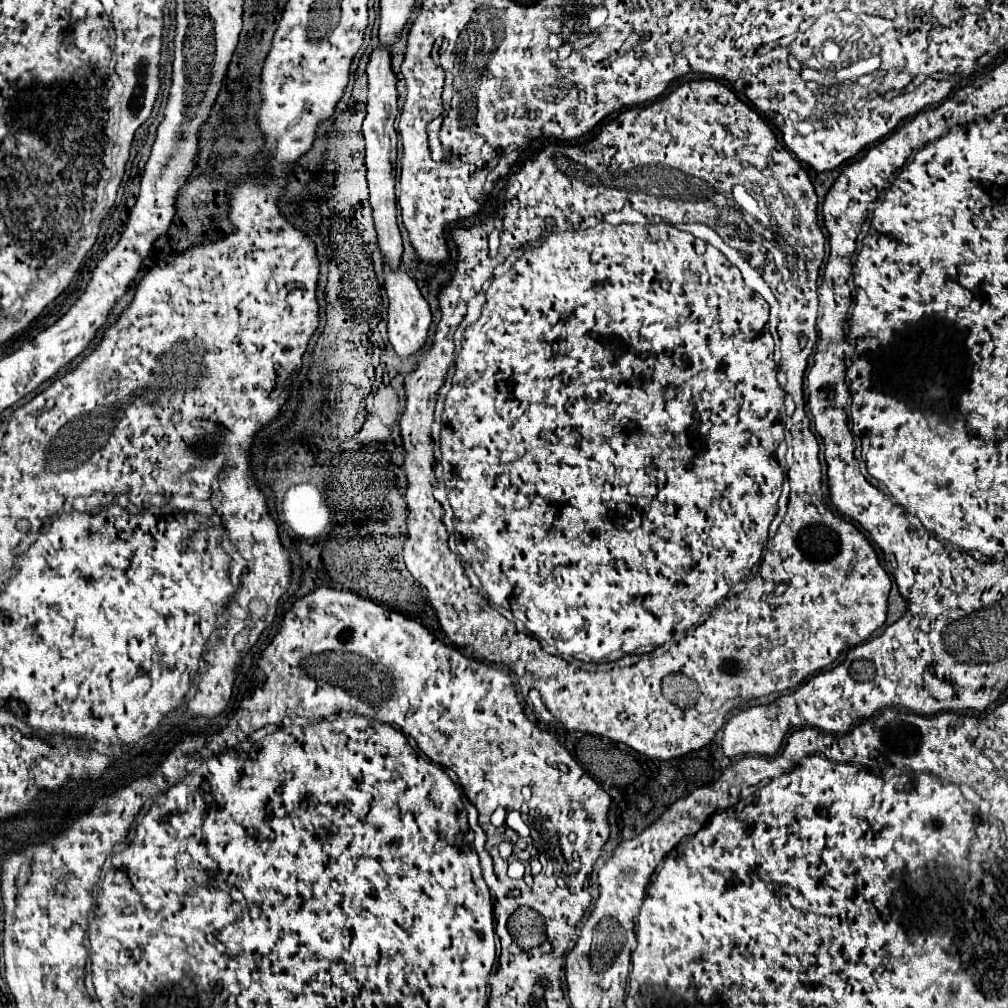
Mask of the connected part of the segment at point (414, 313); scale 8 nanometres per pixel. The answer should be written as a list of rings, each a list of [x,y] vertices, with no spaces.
[[[386,266],[384,276],[386,276],[386,292],[388,292],[388,300],[390,300],[390,306],[388,306],[388,340],[400,358],[408,358],[408,356],[416,354],[428,338],[428,328],[432,322],[430,306],[424,300],[424,296],[420,294],[416,282],[404,270],[392,272]]]

